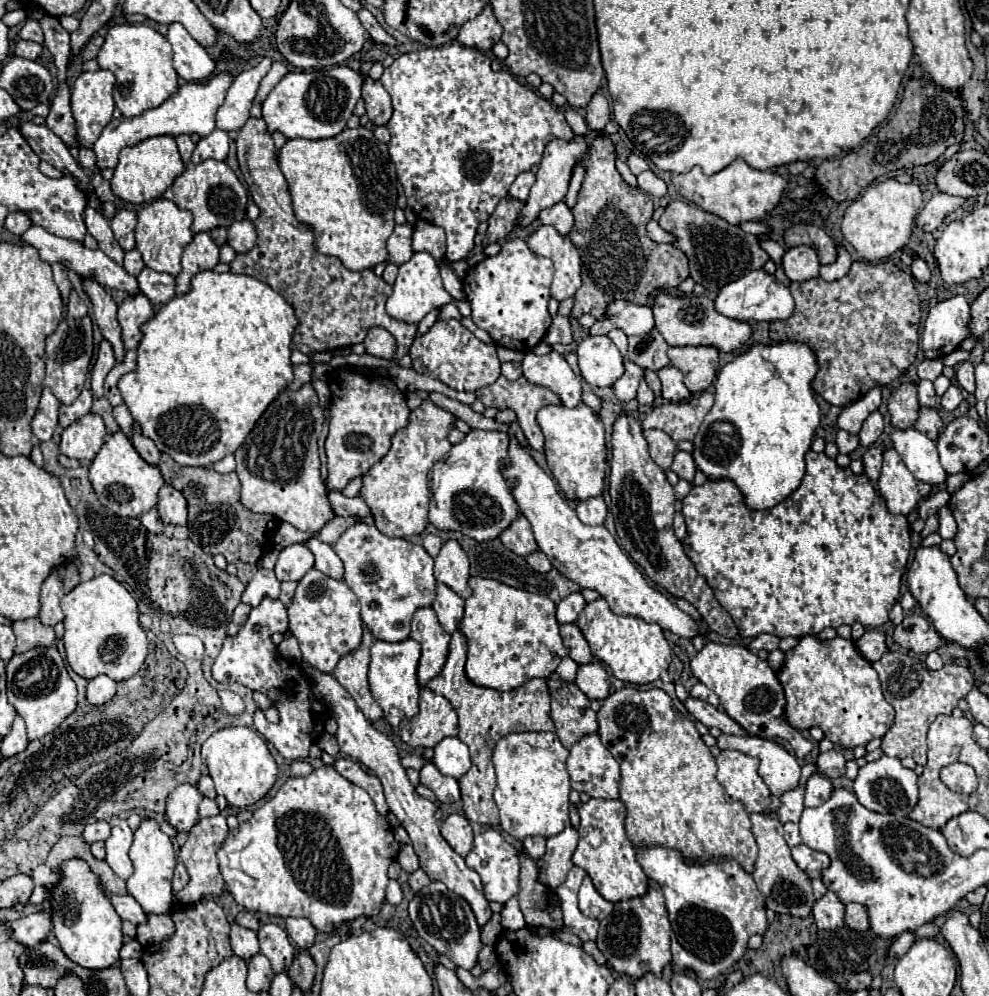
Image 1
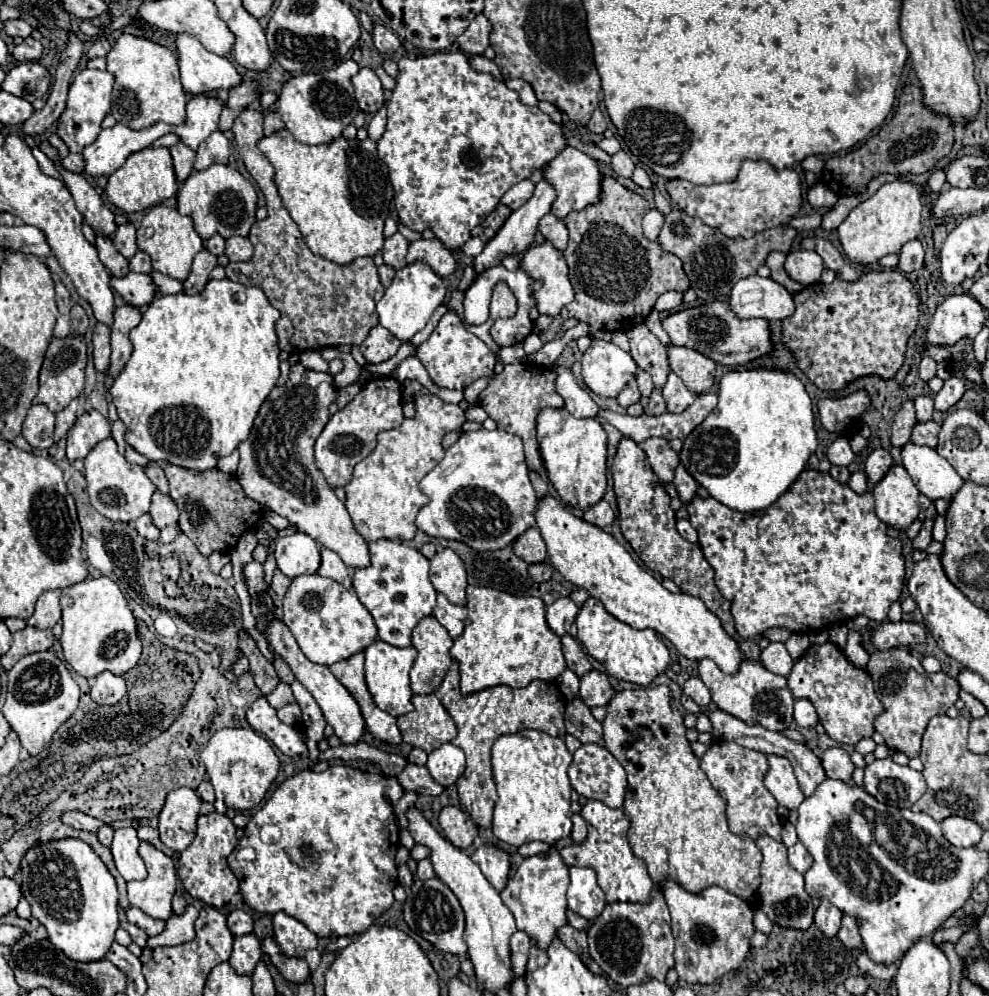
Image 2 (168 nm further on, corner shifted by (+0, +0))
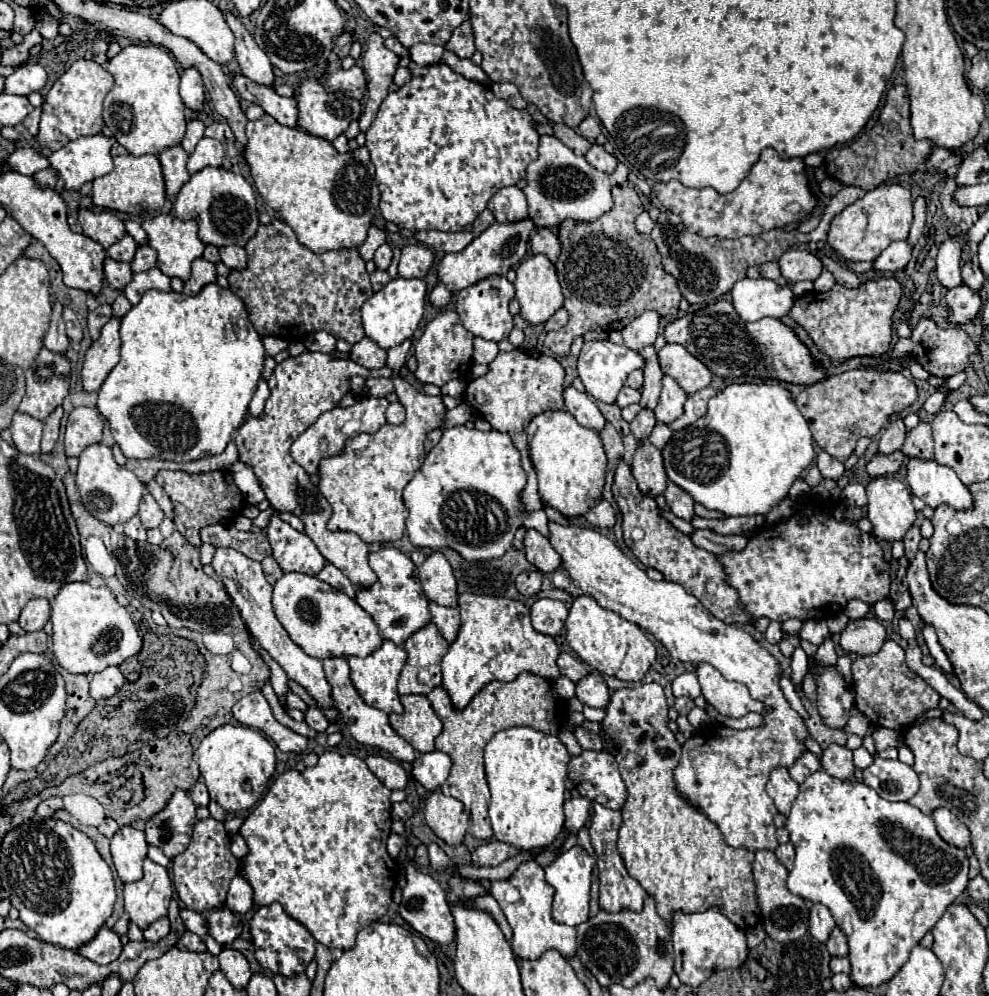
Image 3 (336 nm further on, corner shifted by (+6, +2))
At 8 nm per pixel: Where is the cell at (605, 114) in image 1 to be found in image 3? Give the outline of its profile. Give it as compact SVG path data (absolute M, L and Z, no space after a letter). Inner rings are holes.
M585 117L583 121L581 121L581 125L579 125L579 133L583 135L583 137L587 137L587 139L595 139L599 133L601 133L601 127L599 127L599 123L593 119L593 117Z

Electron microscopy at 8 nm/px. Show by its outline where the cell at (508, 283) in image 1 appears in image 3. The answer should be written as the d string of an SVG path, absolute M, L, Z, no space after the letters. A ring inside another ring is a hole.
M491 275L457 293L457 315L469 333L499 343L507 339L513 329L513 315L509 313L509 301L513 297L515 297L515 285L509 283L507 277Z

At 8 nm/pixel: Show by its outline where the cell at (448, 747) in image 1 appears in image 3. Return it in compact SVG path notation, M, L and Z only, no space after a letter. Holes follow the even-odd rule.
M431 751L431 753L421 753L417 755L417 759L413 761L413 777L429 791L439 789L451 771L451 757L443 751Z

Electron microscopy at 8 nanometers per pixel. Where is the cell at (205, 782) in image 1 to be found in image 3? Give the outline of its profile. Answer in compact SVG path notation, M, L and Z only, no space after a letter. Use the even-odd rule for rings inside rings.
M201 779L195 783L195 787L189 791L189 795L195 801L195 805L207 805L209 803L209 793L207 793L207 787Z

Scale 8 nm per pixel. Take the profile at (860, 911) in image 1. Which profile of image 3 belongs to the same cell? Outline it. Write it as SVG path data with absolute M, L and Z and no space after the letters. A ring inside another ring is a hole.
M835 927L835 929L831 931L829 941L827 941L827 949L829 949L829 953L831 953L833 957L845 957L845 955L849 953L847 937L845 937L845 933L843 933L839 927Z

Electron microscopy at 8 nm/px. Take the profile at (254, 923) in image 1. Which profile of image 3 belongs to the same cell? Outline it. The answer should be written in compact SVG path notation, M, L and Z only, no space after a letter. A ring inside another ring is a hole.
M227 907L213 911L207 917L207 923L209 923L209 935L221 945L231 945L243 931L241 917L233 911L229 911Z

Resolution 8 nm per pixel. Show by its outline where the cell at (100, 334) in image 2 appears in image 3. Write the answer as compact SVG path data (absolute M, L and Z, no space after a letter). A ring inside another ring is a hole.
M99 305L95 311L89 313L89 317L87 317L87 329L89 329L93 341L97 341L97 337L101 335L101 327L109 319L111 319L111 307L109 305Z

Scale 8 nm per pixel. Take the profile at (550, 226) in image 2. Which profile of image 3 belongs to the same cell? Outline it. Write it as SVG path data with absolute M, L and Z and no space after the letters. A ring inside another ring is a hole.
M539 227L537 233L531 237L531 251L547 255L555 263L557 257L559 257L559 239L557 239L557 235L547 227Z

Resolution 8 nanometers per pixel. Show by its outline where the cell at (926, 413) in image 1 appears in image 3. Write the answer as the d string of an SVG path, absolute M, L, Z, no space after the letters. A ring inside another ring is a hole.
M919 423L915 429L907 431L905 445L901 451L907 457L923 457L923 459L933 459L933 435L931 435L931 425L929 423Z

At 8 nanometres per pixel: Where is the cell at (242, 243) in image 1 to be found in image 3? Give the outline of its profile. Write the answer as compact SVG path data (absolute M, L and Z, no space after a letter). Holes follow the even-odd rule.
M239 245L219 247L219 255L221 255L221 261L223 261L229 269L245 269L245 265L247 265L247 253L245 253L245 249L239 247Z

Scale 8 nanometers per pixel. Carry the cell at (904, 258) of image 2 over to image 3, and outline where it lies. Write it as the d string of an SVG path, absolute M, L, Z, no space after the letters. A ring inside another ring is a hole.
M893 241L893 245L889 245L873 265L877 271L899 271L909 263L911 251L913 247L907 241Z

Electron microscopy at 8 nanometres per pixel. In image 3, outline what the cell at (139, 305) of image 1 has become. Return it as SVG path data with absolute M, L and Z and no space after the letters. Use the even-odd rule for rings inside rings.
M111 317L101 331L101 337L89 347L83 363L83 387L85 391L101 389L105 377L119 361L121 337L119 337L121 319Z

